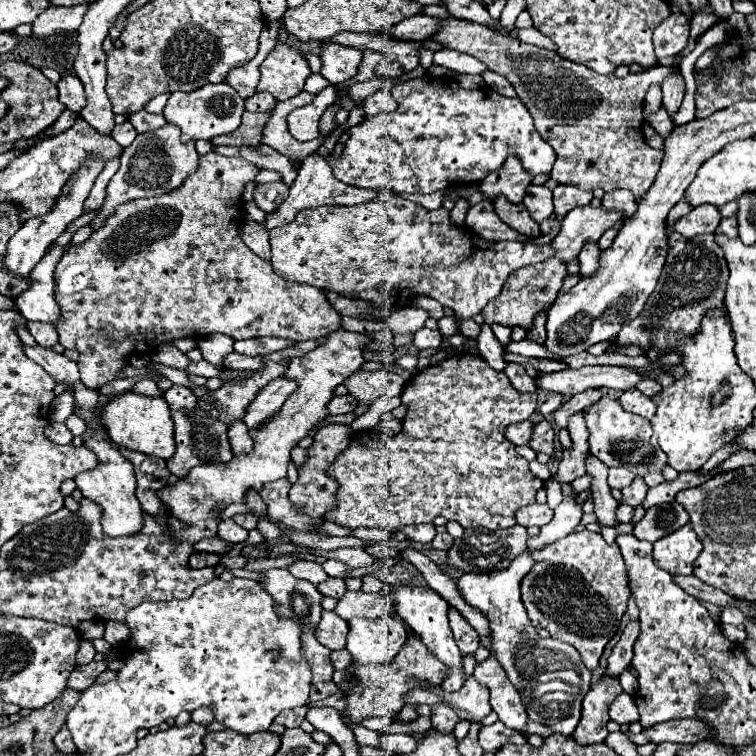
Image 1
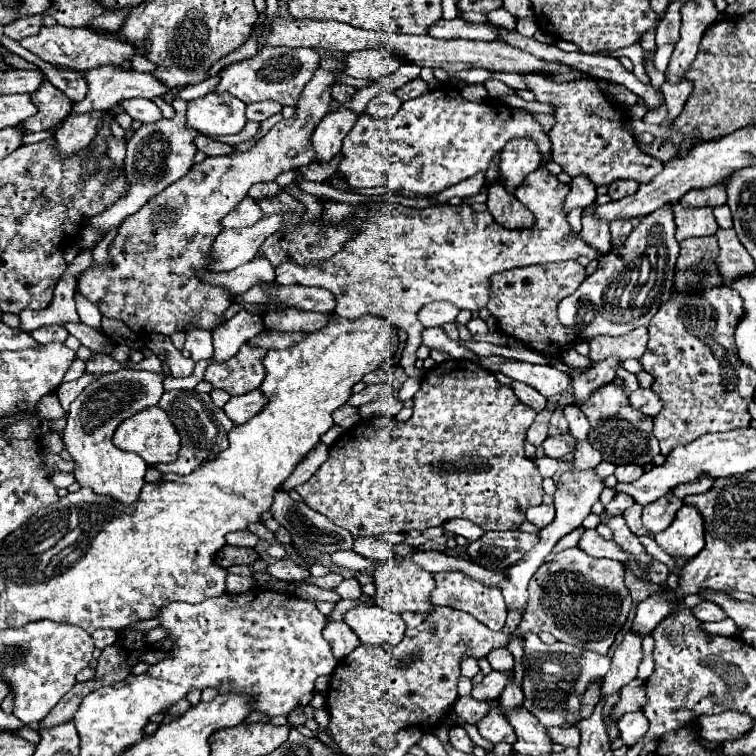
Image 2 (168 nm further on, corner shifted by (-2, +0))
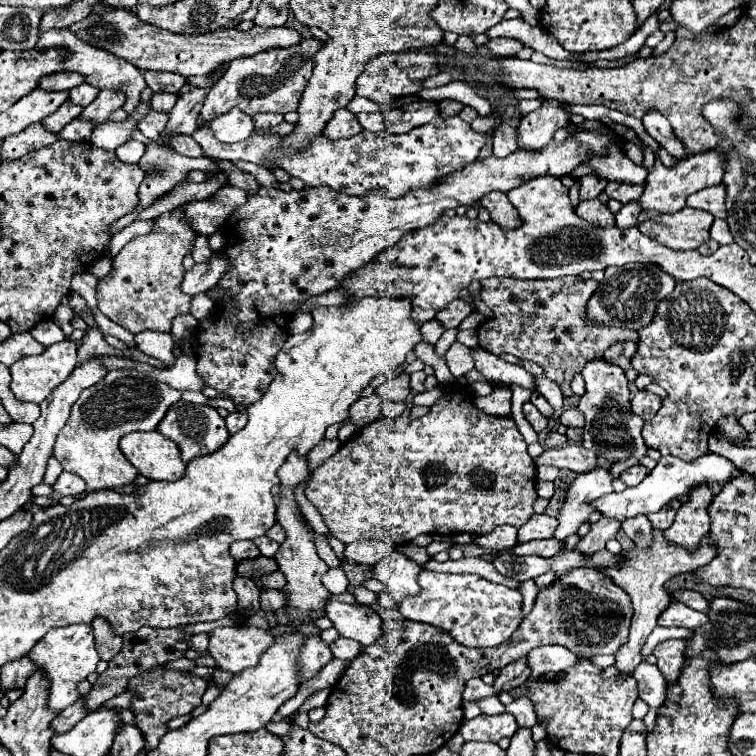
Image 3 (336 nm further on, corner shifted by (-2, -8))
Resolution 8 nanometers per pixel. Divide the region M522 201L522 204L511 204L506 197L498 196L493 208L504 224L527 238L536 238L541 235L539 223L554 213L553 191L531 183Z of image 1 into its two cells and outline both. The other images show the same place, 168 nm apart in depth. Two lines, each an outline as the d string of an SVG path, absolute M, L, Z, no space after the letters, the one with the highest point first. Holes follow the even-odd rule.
M531 183L522 201L530 215L533 215L533 220L537 220L539 223L554 213L553 191L548 190L544 185L536 186Z
M498 196L494 199L493 208L500 220L519 234L531 239L541 235L539 222L533 220L533 215L530 215L523 204L511 204L506 197Z

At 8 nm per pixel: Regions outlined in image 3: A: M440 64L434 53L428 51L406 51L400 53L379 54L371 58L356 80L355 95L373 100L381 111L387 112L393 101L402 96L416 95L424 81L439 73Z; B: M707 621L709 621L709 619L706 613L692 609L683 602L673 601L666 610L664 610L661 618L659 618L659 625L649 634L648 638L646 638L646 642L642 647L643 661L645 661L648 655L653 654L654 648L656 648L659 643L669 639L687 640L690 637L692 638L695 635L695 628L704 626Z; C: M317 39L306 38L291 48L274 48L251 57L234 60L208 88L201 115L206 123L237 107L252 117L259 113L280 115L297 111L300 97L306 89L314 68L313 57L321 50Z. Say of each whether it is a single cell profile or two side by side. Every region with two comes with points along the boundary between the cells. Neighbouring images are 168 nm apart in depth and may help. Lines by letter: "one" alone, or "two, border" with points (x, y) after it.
A: one
B: two, border (658, 625), (679, 625), (694, 629)
C: one

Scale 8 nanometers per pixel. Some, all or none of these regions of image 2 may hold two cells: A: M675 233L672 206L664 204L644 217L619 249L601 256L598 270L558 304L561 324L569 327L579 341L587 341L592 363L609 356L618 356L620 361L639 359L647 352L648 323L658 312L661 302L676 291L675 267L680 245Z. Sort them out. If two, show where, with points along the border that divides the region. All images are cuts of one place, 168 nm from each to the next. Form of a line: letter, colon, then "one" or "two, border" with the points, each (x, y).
A: two, border (646, 327), (641, 325), (619, 335), (598, 334), (586, 340)

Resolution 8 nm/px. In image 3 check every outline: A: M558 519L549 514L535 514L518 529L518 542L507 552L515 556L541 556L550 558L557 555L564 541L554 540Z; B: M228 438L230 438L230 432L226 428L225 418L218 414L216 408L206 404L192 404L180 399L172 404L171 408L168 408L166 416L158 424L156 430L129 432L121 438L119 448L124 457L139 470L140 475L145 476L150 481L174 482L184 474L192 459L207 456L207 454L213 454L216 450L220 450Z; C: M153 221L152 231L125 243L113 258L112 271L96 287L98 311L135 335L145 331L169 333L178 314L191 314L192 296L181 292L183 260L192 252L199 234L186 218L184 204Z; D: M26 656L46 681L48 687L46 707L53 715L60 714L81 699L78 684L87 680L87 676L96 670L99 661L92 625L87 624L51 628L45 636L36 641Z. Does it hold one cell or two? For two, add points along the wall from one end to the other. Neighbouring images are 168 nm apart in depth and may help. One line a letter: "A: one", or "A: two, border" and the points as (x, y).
A: two, border (552, 538), (530, 539), (519, 543)
B: two, border (155, 430), (163, 433), (177, 446), (180, 459), (186, 465)
C: one
D: one

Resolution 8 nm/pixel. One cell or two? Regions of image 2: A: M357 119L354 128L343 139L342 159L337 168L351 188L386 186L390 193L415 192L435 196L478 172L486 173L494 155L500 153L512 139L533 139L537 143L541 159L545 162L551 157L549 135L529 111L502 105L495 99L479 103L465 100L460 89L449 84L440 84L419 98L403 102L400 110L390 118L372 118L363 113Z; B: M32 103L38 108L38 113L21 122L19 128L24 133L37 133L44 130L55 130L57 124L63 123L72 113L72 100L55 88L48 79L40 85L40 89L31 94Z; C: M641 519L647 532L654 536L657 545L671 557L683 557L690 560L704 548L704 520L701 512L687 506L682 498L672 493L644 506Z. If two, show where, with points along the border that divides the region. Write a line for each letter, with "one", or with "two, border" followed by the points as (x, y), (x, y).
A: one
B: one
C: two, border (684, 502), (677, 510), (671, 522), (654, 536)

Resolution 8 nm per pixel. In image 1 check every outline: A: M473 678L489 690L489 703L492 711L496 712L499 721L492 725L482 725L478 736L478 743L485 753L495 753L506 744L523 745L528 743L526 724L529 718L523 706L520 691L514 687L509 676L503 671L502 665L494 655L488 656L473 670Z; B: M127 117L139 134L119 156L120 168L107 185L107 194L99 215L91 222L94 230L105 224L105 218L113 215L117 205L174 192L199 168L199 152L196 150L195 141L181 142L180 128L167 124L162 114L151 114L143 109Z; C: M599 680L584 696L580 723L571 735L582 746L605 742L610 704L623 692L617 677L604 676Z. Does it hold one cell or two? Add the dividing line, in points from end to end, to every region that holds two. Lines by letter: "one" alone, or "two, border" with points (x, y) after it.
A: two, border (499, 721), (508, 727), (518, 729), (526, 734)
B: two, border (166, 122), (163, 126), (156, 129), (139, 133)
C: one

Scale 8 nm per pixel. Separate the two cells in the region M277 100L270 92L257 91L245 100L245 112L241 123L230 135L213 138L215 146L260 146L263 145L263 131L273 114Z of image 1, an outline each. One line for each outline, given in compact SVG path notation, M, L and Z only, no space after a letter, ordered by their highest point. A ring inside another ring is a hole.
M257 91L251 98L245 100L245 111L249 112L267 112L273 111L277 104L274 96L270 92Z
M273 111L249 112L241 116L241 123L230 135L220 135L213 138L215 146L260 146L263 145L263 131Z

